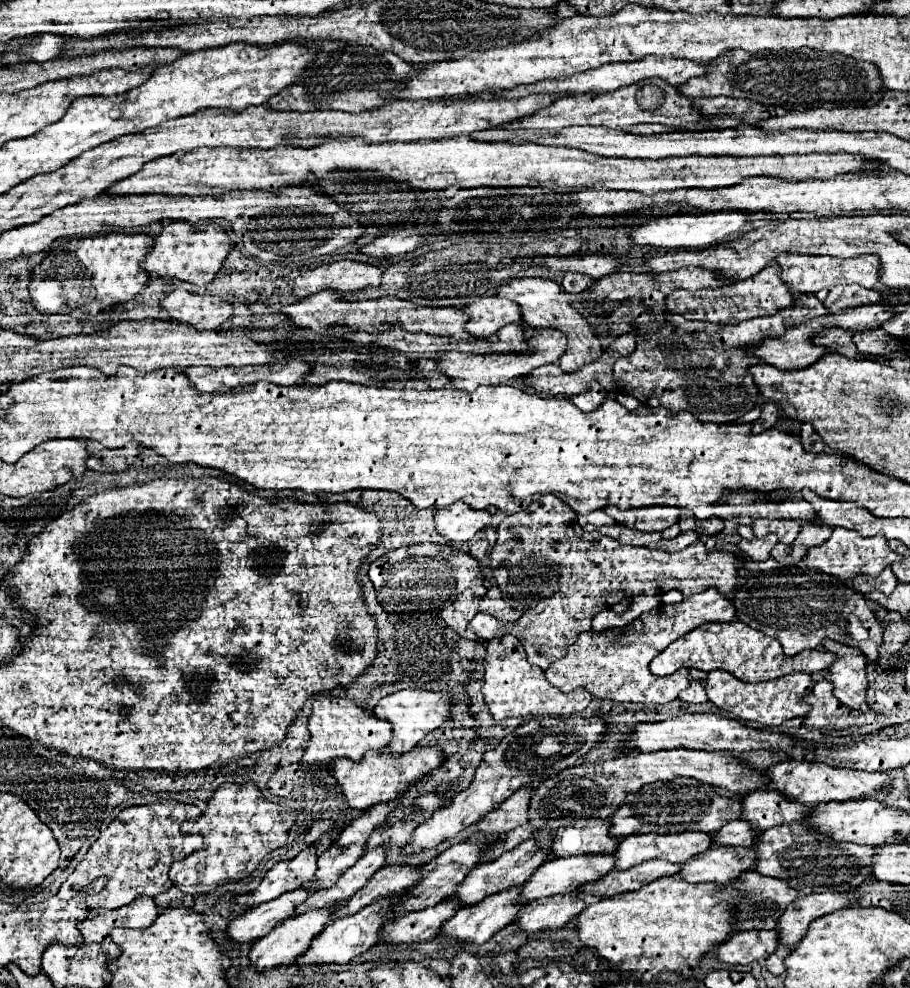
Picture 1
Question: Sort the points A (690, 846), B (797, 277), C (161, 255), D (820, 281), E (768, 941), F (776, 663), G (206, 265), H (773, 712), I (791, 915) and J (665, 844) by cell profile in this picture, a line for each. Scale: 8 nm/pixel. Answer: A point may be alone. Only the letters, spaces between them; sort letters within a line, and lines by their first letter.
A J
B D
C G
E
F
H
I

